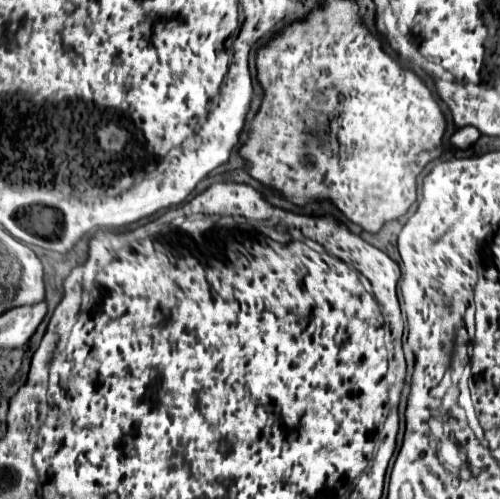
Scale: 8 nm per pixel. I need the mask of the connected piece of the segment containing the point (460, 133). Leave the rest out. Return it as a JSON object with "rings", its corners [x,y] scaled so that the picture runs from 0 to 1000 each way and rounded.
{"rings":[[[924,255],[912,259],[912,267],[900,275],[900,287],[916,299],[936,299],[944,287],[952,287],[952,279],[960,275],[960,263],[948,255]]]}

